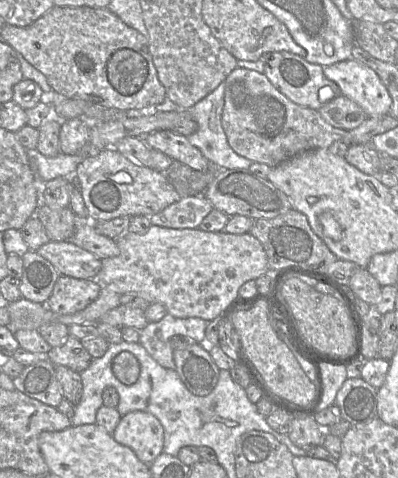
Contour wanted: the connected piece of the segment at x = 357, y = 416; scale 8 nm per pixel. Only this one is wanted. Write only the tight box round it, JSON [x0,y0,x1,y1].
[335,378,378,425]

